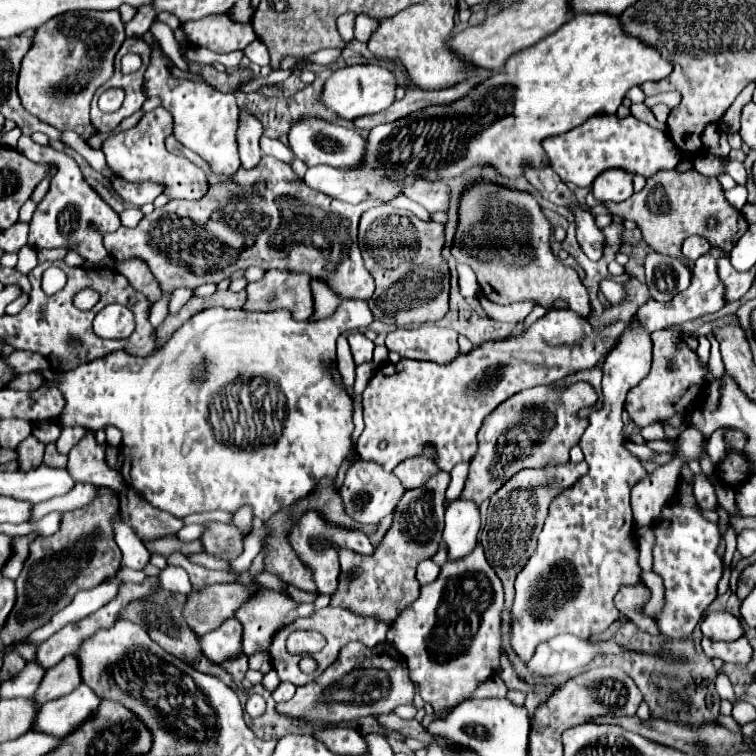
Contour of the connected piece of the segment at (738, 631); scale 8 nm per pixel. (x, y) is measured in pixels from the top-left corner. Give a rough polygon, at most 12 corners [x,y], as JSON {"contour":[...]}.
{"contour":[[726,610],[708,612],[700,630],[710,640],[732,642],[744,634]]}

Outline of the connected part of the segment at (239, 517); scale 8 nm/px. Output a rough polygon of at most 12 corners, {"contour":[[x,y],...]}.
{"contour":[[240,508],[234,514],[234,524],[248,534],[252,510]]}

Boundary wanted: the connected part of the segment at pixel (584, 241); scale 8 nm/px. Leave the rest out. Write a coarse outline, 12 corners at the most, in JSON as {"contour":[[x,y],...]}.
{"contour":[[570,208],[576,216],[576,240],[590,260],[600,260],[606,236],[592,214]]}

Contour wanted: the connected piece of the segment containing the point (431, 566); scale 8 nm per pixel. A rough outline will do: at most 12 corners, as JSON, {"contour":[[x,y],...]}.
{"contour":[[432,560],[418,564],[420,586],[434,582],[440,566]]}

